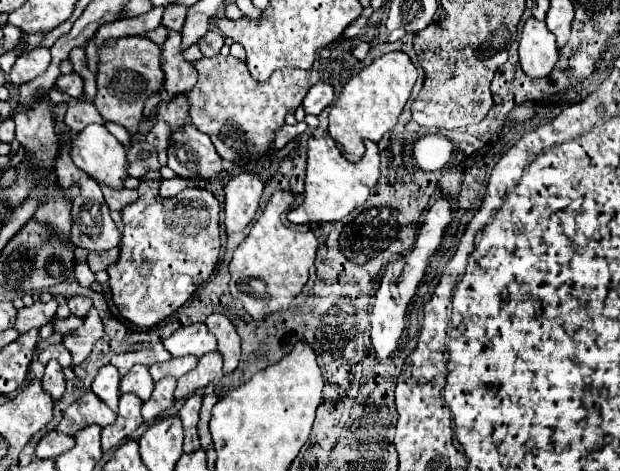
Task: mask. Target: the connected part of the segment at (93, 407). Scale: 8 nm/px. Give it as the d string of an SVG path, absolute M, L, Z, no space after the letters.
M86 392L64 412L64 418L56 430L60 434L74 436L78 430L86 426L98 424L104 428L104 426L110 426L112 422L116 422L116 414L108 406L104 406L104 402L100 402L94 392Z

